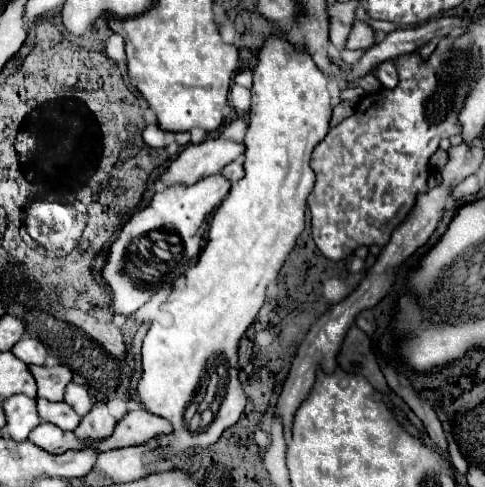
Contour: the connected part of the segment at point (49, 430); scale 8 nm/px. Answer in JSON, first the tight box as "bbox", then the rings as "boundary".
{"bbox":[29,422,81,454],"boundary":[[[49,422],[39,424],[29,434],[29,440],[49,454],[63,454],[71,448],[81,448],[81,442],[77,440],[77,436],[73,432],[65,432],[65,430],[57,428],[55,424],[49,424]]]}

